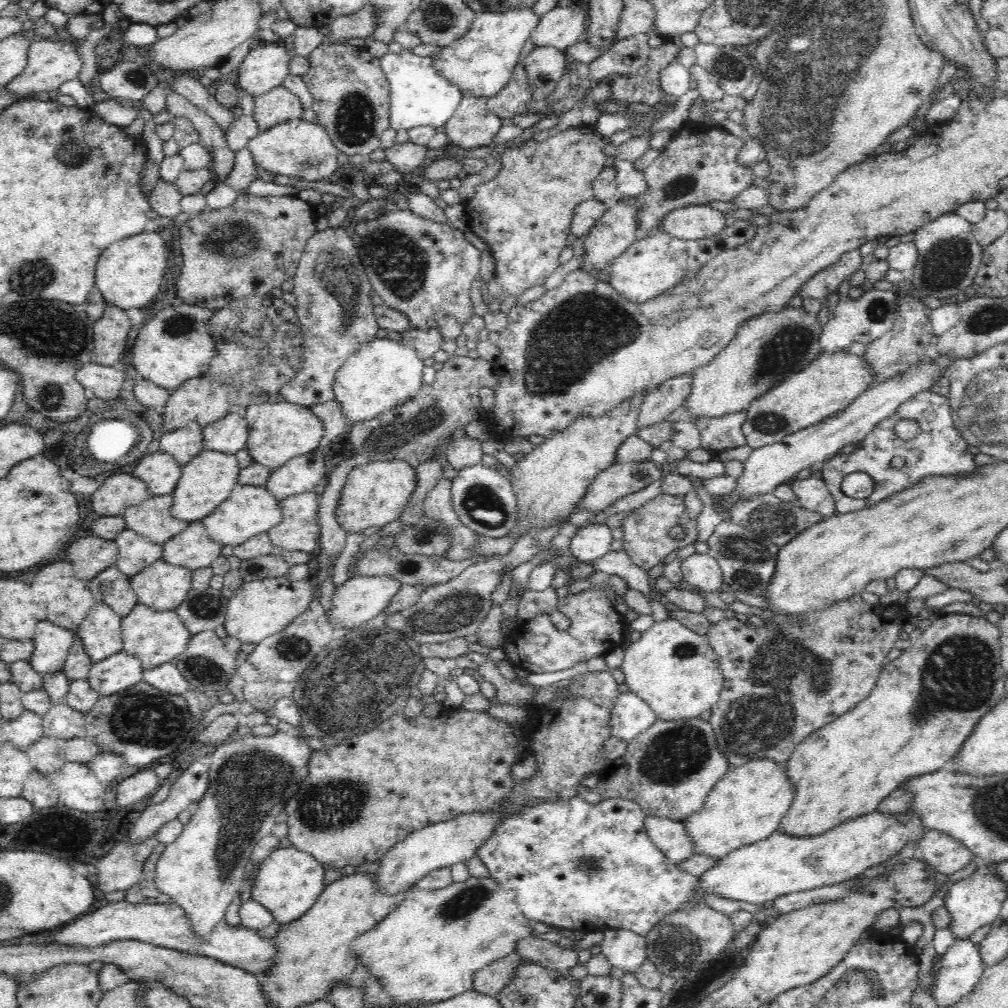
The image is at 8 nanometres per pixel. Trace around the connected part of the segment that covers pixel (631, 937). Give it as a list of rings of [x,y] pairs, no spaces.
[[[605,929],[600,945],[610,965],[624,973],[633,973],[647,960],[646,937],[628,929]]]

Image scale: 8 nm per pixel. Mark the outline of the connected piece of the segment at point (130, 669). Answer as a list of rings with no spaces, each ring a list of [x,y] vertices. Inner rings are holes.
[[[122,650],[93,663],[87,680],[100,695],[110,696],[139,684],[144,671],[140,660]]]

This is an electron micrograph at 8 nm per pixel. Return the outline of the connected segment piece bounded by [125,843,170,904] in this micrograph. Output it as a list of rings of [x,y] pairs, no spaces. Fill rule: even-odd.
[[[159,843],[150,856],[146,857],[142,869],[142,878],[130,890],[126,890],[125,899],[132,904],[166,904],[169,896],[162,894],[155,885],[156,867],[166,844]]]

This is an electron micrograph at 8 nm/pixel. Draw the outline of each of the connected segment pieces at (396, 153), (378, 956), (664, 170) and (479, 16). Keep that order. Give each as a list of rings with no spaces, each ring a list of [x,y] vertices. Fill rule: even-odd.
[[[412,141],[395,142],[385,150],[385,160],[395,166],[394,172],[402,177],[410,177],[410,172],[418,166],[424,166],[427,148]]]
[[[470,877],[464,882],[453,882],[446,886],[446,888],[440,888],[440,890],[424,890],[413,888],[404,897],[404,900],[396,905],[392,912],[389,912],[374,928],[368,929],[364,934],[358,935],[356,940],[352,941],[350,950],[356,955],[360,966],[366,966],[369,976],[376,976],[382,983],[384,992],[388,994],[392,1003],[396,1006],[404,1006],[404,1004],[414,1004],[414,1002],[434,1002],[448,1000],[453,996],[458,996],[463,992],[473,989],[473,976],[476,971],[481,968],[492,965],[496,960],[509,956],[512,952],[515,952],[516,943],[523,938],[530,937],[530,931],[533,930],[528,923],[528,919],[522,914],[520,907],[515,903],[515,896],[504,890],[501,884],[498,884],[493,878],[484,877],[476,878]]]
[[[688,120],[674,132],[656,160],[643,170],[647,189],[637,197],[618,196],[614,201],[632,201],[638,211],[638,228],[646,232],[659,229],[671,211],[692,205],[710,205],[714,201],[732,202],[755,178],[753,170],[740,165],[736,159],[743,144],[744,138],[724,128]]]
[[[518,8],[510,12],[478,12],[475,14],[472,26],[467,34],[435,56],[434,67],[446,79],[456,84],[460,91],[470,91],[476,96],[494,96],[500,92],[512,78],[514,68],[520,60],[520,52],[530,39],[532,31],[538,26],[540,15],[535,14],[532,8]]]

